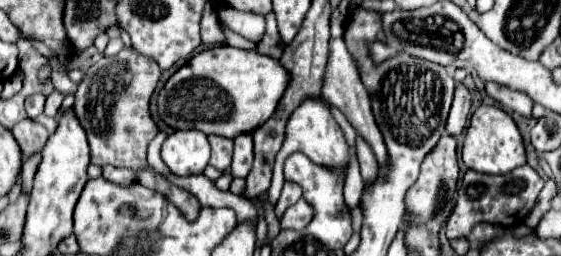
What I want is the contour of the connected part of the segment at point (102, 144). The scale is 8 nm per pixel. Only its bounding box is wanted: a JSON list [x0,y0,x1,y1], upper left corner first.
[73,47,201,221]

